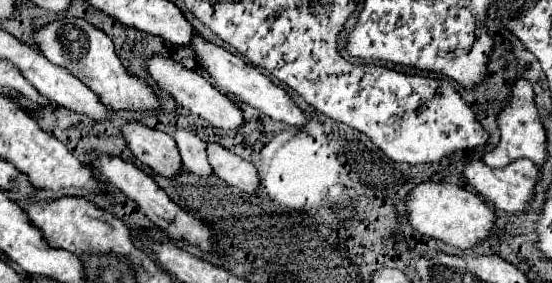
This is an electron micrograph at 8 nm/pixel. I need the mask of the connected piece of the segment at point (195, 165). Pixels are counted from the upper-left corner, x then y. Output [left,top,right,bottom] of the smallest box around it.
[172,128,212,180]

